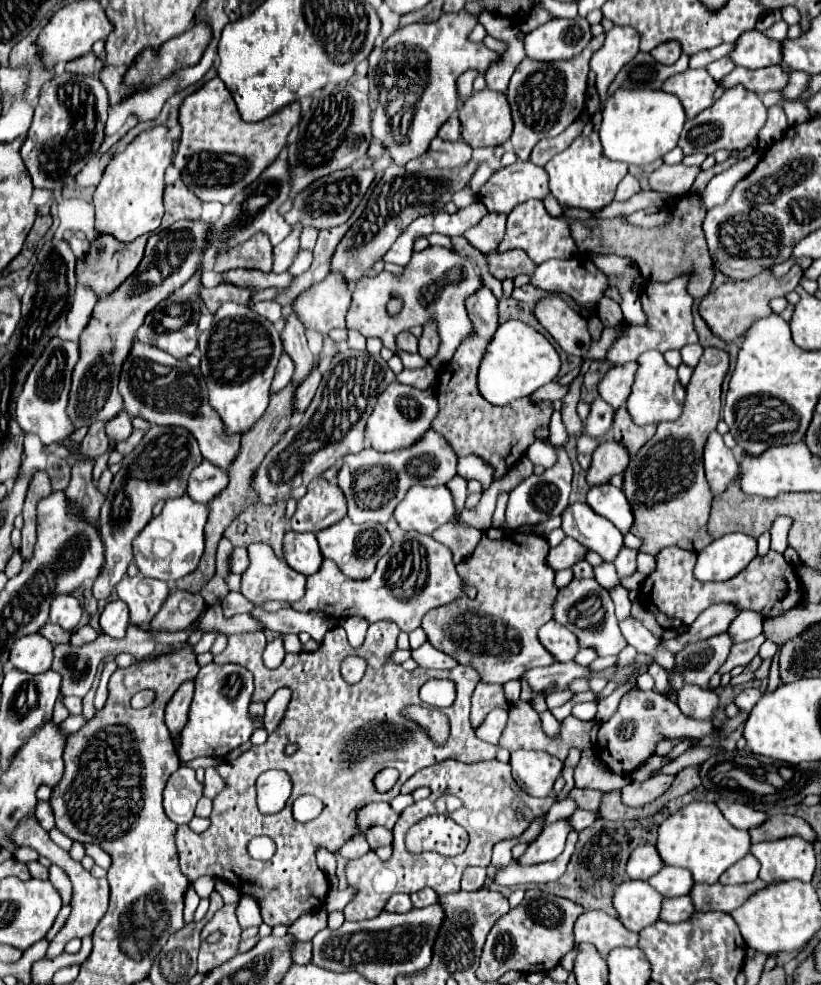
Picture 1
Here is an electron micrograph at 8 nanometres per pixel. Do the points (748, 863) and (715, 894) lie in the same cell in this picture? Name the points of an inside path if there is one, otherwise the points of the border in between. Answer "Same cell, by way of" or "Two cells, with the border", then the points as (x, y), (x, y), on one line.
Two cells, with the border (719, 882), (723, 883), (724, 885), (737, 885), (742, 883), (751, 883), (759, 878)

